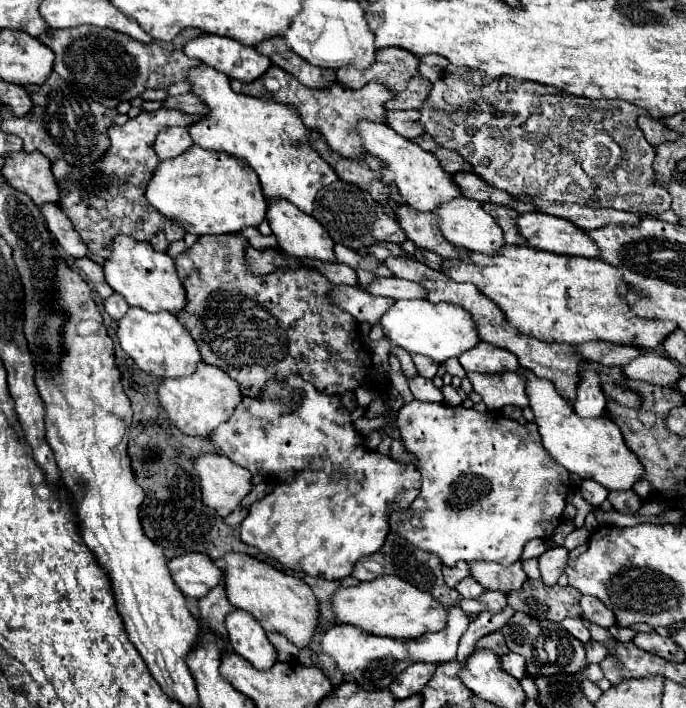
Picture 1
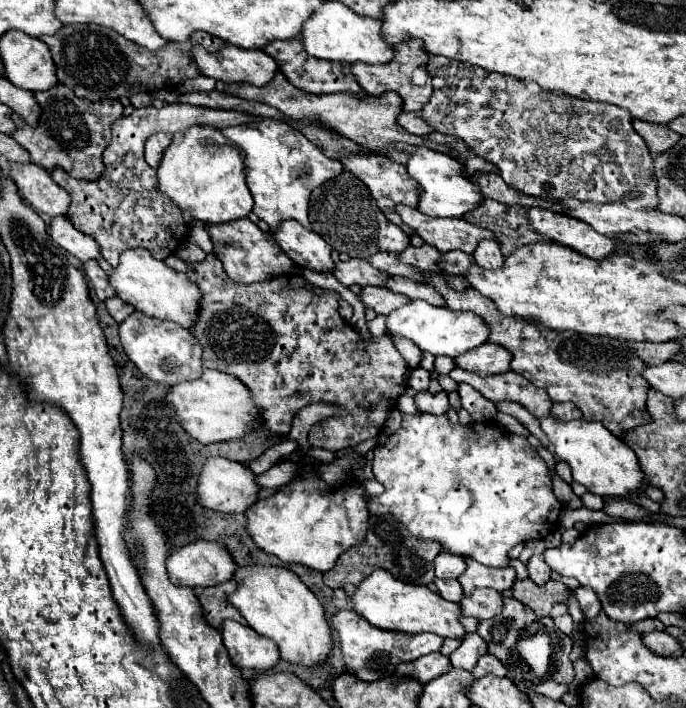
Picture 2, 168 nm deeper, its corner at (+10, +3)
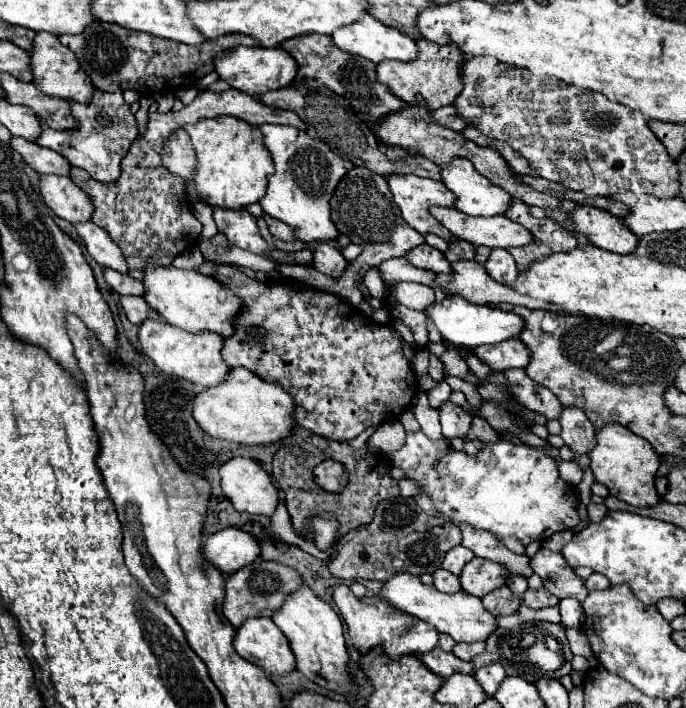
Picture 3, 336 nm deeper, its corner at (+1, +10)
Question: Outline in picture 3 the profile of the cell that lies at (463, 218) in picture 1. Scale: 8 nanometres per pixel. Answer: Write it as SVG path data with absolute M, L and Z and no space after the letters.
M493 248L491 250L489 260L485 262L485 268L487 268L487 274L501 284L509 284L511 280L515 280L517 272L519 272L513 256L503 248Z

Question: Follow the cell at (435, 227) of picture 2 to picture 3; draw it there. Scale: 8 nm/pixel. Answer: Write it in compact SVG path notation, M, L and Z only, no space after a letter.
M431 208L431 216L435 216L455 238L467 240L473 246L489 246L489 248L511 248L529 244L531 234L517 222L505 216L491 218L471 218L455 208Z

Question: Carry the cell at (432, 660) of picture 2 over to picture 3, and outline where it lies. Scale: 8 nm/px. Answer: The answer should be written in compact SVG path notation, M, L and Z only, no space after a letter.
M439 646L433 648L431 652L423 654L423 656L421 656L421 662L423 662L433 674L437 674L437 676L441 676L441 678L447 678L447 676L451 676L451 674L455 674L455 672L471 672L471 674L475 674L471 662L463 662L463 660L459 660L453 652L445 652L445 650L441 650Z

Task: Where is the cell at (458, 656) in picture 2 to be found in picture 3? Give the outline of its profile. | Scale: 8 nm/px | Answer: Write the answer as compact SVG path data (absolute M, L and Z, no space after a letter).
M459 642L453 648L453 654L461 660L471 660L473 656L483 654L483 652L485 652L485 642L471 642L471 644L469 642Z

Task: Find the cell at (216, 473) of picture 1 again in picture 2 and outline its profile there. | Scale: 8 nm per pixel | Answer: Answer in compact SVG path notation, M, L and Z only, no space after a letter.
M210 457L202 467L200 481L198 481L198 499L208 509L220 513L244 513L246 507L256 503L258 491L260 487L256 483L256 475L244 463L236 463L224 457Z

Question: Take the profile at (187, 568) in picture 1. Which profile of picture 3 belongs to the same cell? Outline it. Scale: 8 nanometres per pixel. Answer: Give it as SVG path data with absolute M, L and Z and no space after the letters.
M225 528L203 542L201 554L207 564L227 576L251 564L259 556L259 544L251 534L239 528Z

